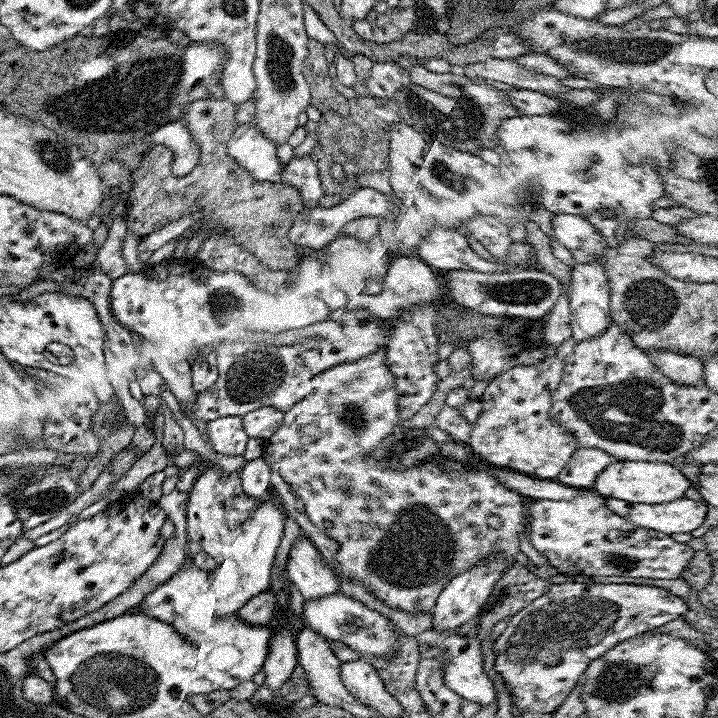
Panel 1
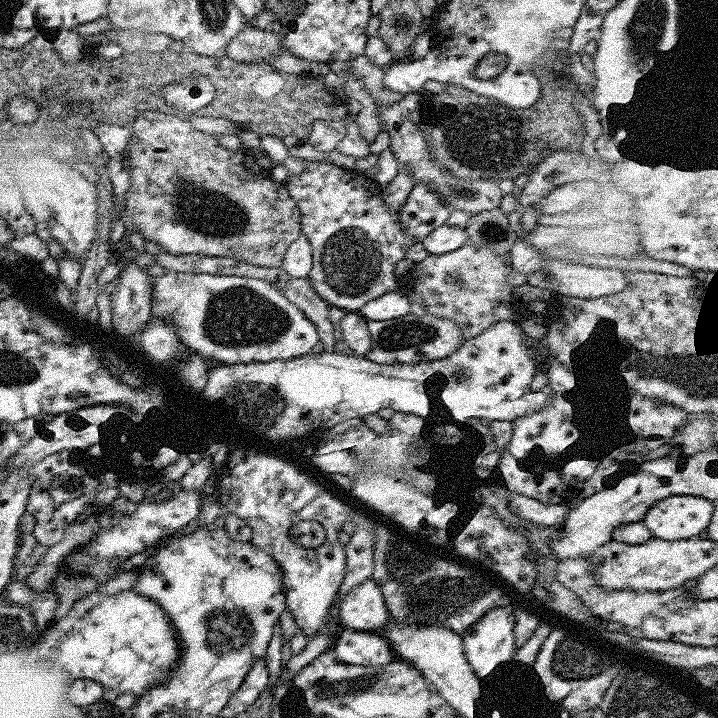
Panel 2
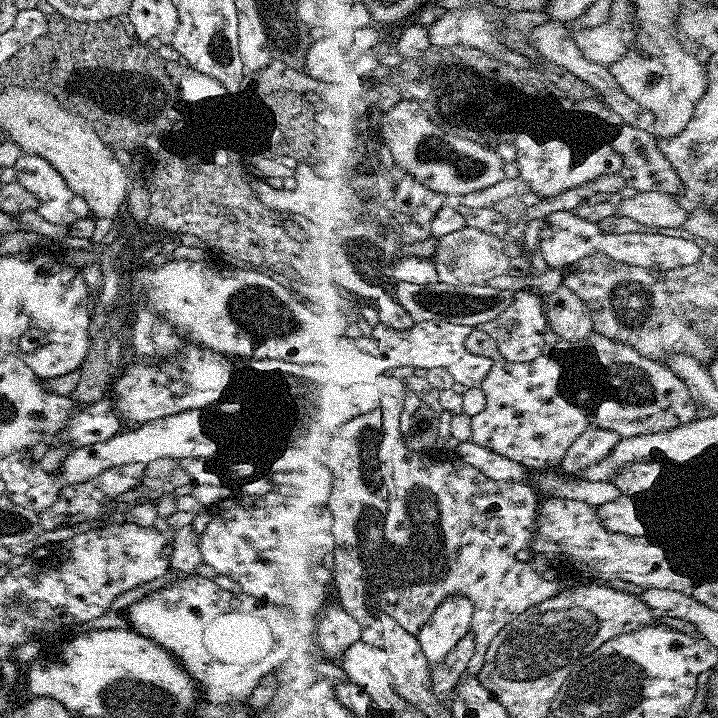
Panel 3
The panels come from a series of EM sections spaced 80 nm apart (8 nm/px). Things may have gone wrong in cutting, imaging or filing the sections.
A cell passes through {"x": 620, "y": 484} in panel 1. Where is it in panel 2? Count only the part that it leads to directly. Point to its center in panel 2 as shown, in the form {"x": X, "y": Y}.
{"x": 673, "y": 518}

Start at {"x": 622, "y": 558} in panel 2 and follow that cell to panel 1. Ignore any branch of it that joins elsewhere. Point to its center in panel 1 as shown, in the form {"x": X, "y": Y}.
{"x": 682, "y": 517}

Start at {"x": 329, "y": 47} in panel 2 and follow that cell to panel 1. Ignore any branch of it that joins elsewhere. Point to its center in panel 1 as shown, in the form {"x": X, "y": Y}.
{"x": 356, "y": 5}

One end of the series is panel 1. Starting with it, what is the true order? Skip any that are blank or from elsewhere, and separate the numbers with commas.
1, 3, 2

